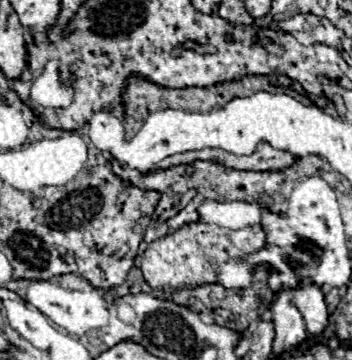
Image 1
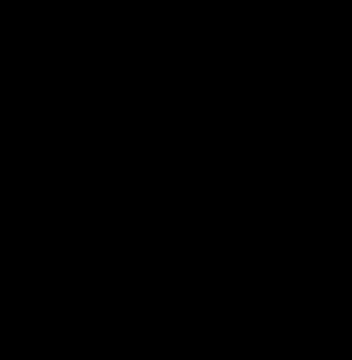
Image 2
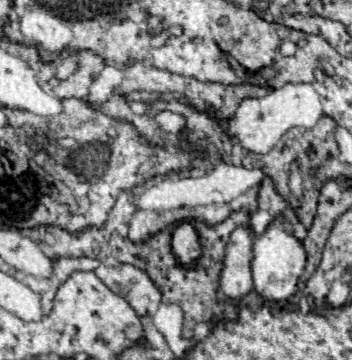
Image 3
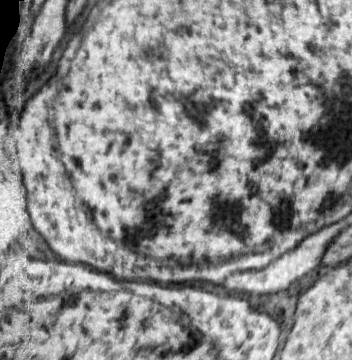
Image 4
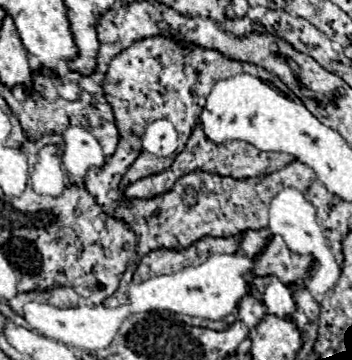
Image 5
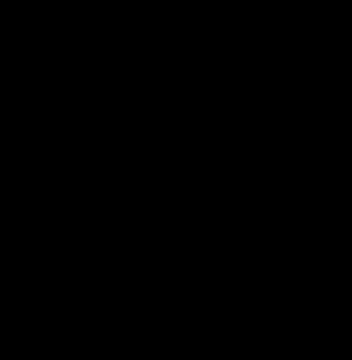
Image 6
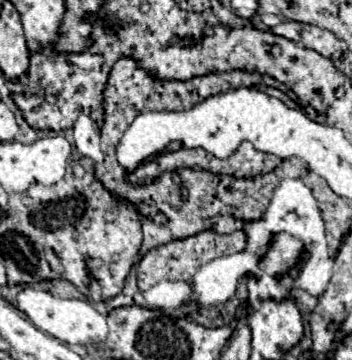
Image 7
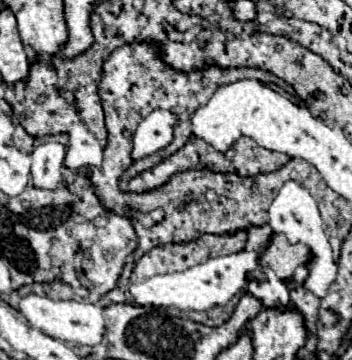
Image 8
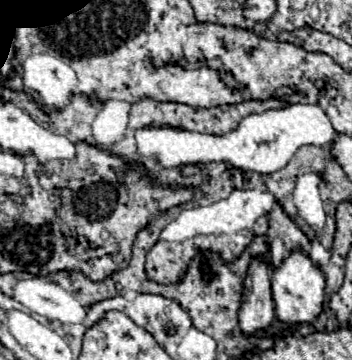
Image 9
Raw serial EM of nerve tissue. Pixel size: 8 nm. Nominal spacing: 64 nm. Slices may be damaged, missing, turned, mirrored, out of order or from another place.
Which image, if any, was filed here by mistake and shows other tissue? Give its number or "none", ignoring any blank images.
4

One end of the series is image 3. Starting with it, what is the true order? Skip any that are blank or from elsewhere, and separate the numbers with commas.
3, 9, 1, 7, 8, 5

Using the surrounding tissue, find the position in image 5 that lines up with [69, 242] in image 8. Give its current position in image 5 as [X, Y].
[73, 241]

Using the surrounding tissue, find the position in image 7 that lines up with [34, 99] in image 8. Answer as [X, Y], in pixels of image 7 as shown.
[37, 98]

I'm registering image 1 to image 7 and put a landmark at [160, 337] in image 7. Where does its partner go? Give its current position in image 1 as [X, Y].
[167, 333]

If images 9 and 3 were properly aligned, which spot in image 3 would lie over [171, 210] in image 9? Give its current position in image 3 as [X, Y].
[156, 181]

